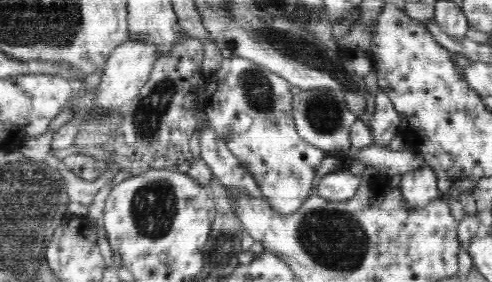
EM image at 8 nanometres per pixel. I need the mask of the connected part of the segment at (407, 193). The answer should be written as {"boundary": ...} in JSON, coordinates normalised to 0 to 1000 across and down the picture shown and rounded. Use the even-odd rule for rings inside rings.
{"boundary":[[[868,589],[817,621],[811,677],[827,741],[852,745],[896,695],[884,606]]]}

